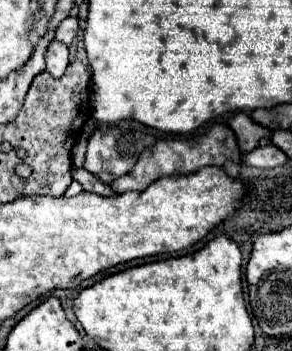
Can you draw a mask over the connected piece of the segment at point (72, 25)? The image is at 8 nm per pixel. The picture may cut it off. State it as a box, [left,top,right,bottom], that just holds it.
[54,16,78,46]

